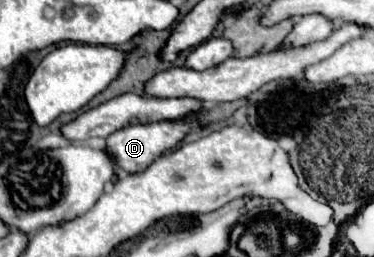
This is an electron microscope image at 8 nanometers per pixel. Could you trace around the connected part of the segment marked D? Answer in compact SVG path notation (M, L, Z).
M151 122L151 124L127 126L107 136L105 152L109 154L109 158L113 158L113 162L119 168L123 168L129 174L137 174L145 170L165 150L171 150L177 142L181 142L187 132L189 132L189 126L185 122Z

